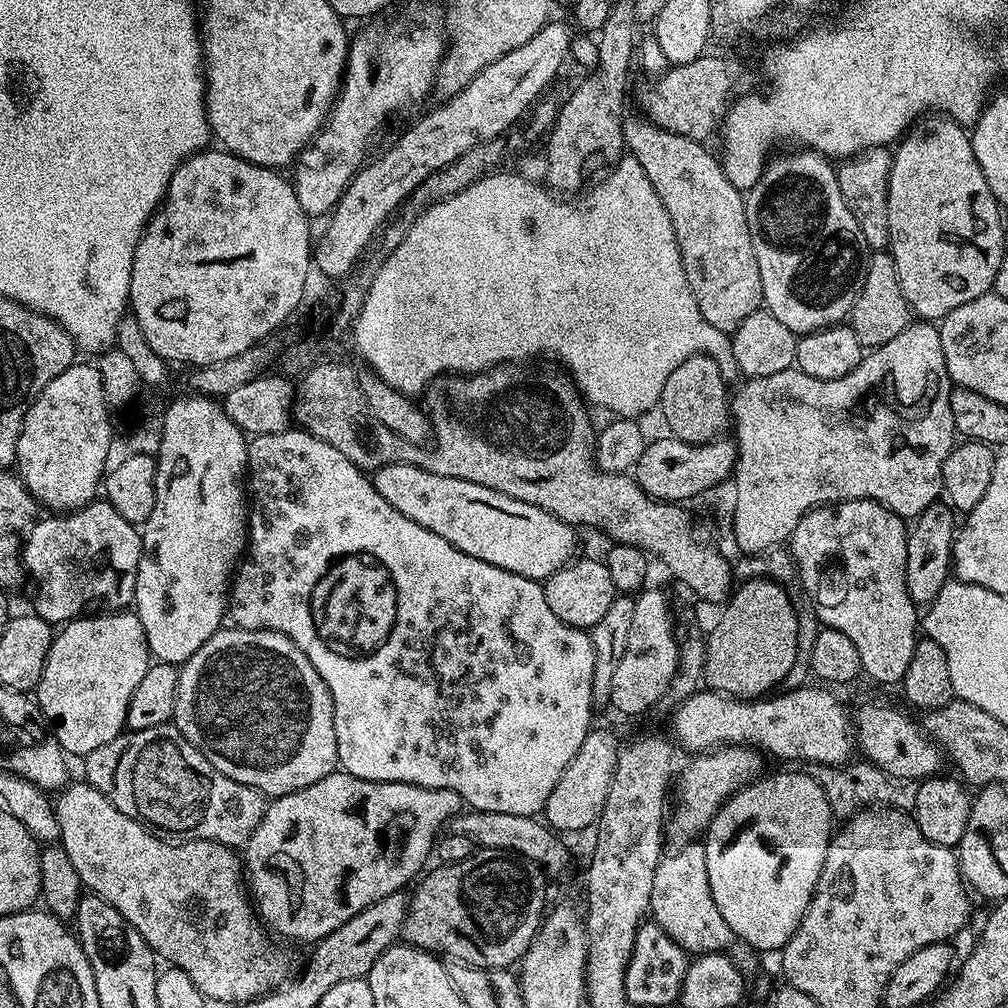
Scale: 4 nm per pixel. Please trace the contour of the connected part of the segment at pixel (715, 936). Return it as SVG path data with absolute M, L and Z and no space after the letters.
M688 842L685 848L672 852L661 859L660 865L654 870L654 890L650 890L650 916L678 946L682 946L689 954L703 954L706 952L722 952L731 949L734 937L730 926L726 926L726 918L718 910L714 902L714 894L710 894L710 874L706 874L706 854L703 843Z

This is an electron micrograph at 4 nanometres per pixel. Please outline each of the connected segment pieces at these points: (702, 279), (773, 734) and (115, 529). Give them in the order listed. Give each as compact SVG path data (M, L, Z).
M643 114L625 115L620 125L625 149L631 156L638 158L642 170L646 170L646 178L650 178L658 198L670 214L684 273L698 302L698 310L702 310L702 318L706 318L706 322L710 322L714 330L729 334L735 332L738 326L742 326L742 322L746 322L746 318L750 318L750 314L754 314L761 307L764 298L762 278L758 274L758 258L754 258L750 226L746 222L745 193L732 185L723 163L717 157L715 160L704 149L705 145L701 141L674 134L670 130L662 130Z
M824 686L792 688L758 700L735 700L720 692L697 690L675 705L672 728L691 751L703 754L721 746L747 746L780 760L805 760L813 766L843 766L854 752L854 724L835 691Z
M97 498L83 508L63 514L48 514L45 520L37 519L26 535L22 540L22 563L27 579L36 587L34 612L49 624L63 626L85 615L84 606L96 598L100 598L106 610L124 610L135 601L142 536L137 525L126 522L107 499Z

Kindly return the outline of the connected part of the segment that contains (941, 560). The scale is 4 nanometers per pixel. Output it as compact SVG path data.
M937 502L931 504L930 506L926 506L926 510L922 510L922 514L918 517L915 517L915 519L911 521L910 527L908 528L908 545L906 546L906 590L910 594L910 598L917 606L927 606L931 604L934 598L938 598L938 590L942 590L942 586L950 579L950 573L952 572L952 541L956 539L957 531L957 513L944 502Z

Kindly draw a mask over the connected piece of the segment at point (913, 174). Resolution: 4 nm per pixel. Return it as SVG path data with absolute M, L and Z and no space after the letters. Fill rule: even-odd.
M928 114L915 121L912 127L900 137L892 153L892 169L888 175L888 197L886 198L886 222L888 223L887 251L894 258L894 270L898 282L902 286L902 294L909 308L921 321L939 322L950 310L958 310L958 306L966 306L966 302L974 302L974 298L984 296L992 291L994 274L998 274L998 266L1006 258L1004 252L1004 220L1000 217L1002 206L990 194L990 186L986 186L986 178L982 175L982 166L978 166L978 158L974 158L972 137L966 131L965 125L956 123L947 114Z

